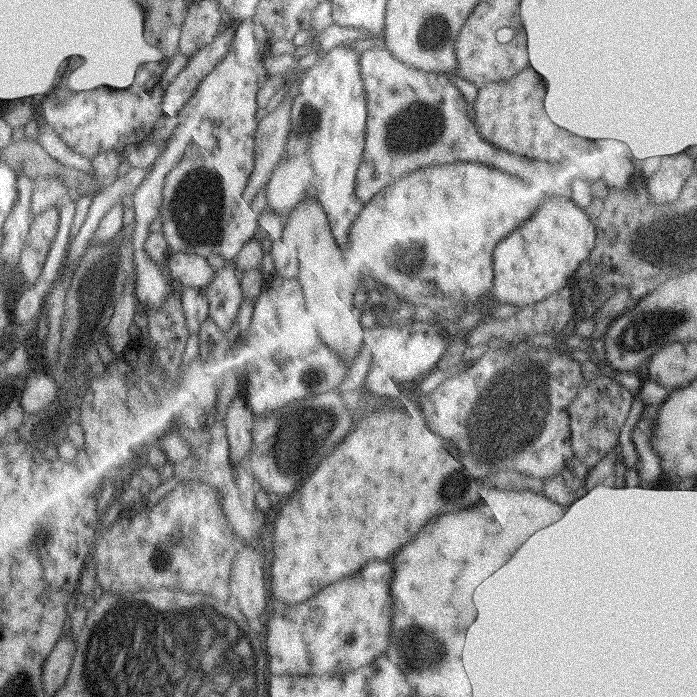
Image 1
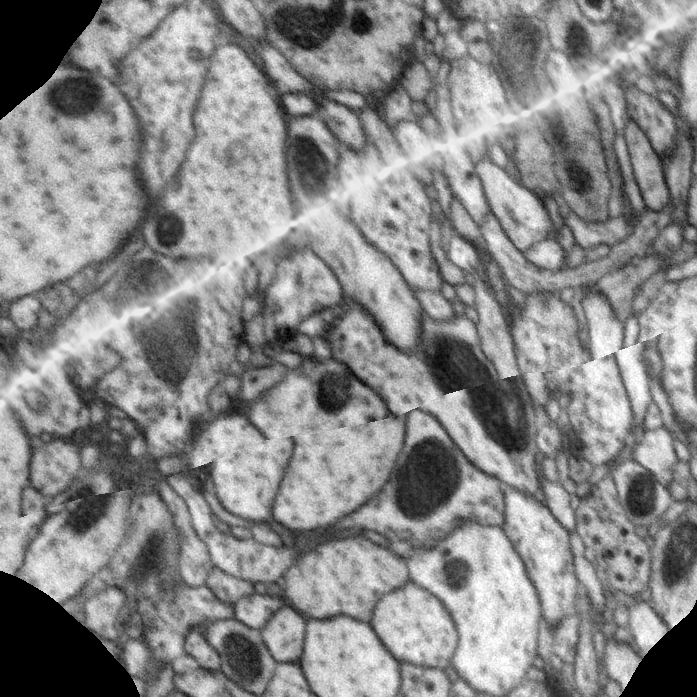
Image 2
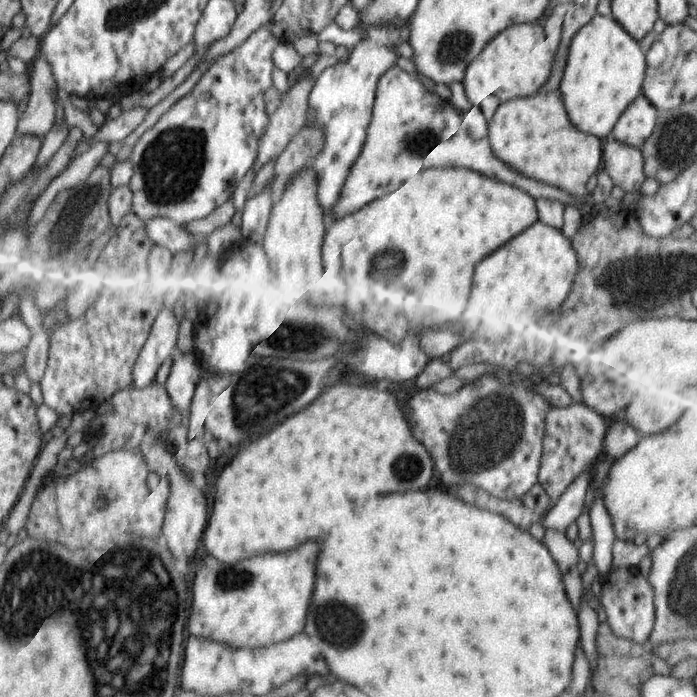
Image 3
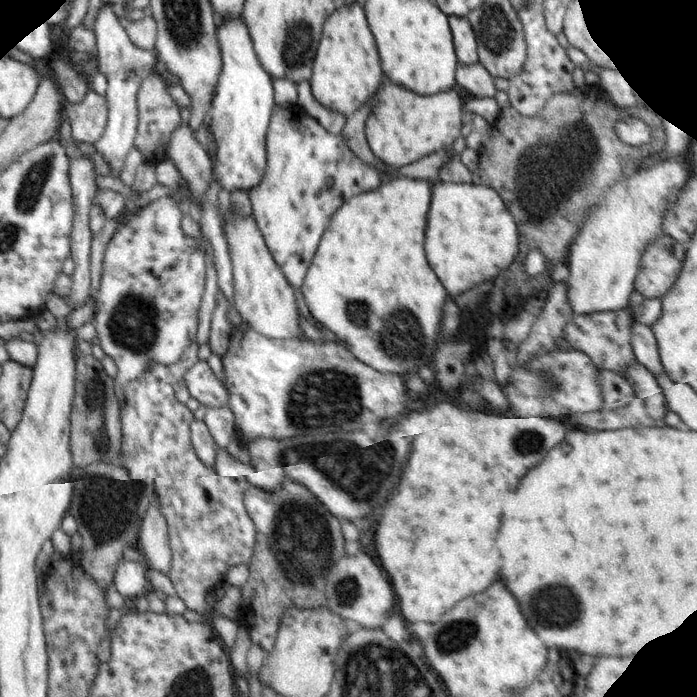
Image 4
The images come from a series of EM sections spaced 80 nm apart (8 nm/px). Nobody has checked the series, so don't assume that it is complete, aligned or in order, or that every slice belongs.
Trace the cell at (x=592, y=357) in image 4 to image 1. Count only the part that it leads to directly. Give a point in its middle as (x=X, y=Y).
(x=596, y=415)

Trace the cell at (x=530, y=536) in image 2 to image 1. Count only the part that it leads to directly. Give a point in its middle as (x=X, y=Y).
(x=360, y=2)

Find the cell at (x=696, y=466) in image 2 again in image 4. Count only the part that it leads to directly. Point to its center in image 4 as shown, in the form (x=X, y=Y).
(x=11, y=86)

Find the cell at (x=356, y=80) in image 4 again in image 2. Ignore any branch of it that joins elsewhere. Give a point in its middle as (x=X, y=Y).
(x=413, y=624)

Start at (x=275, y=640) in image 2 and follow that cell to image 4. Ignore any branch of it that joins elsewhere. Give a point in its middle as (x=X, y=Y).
(x=465, y=43)

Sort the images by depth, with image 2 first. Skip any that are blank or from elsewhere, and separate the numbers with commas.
2, 1, 3, 4

